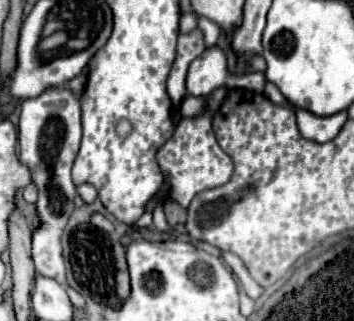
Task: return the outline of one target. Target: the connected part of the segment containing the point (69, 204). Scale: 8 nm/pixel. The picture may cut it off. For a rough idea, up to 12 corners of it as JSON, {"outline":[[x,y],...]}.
{"outline":[[81,98],[21,100],[19,160],[37,182],[39,276],[65,286],[61,232],[77,194]]}

